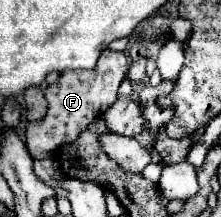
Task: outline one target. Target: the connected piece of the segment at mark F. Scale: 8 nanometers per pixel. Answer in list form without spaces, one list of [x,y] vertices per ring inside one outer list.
[[[104,50],[94,70],[66,70],[60,74],[58,82],[46,88],[46,100],[48,100],[48,112],[42,120],[36,120],[28,126],[28,138],[26,146],[34,160],[46,158],[46,154],[52,154],[58,146],[74,142],[88,124],[104,114],[118,98],[118,86],[124,80],[128,72],[128,58],[124,52],[112,52]]]

